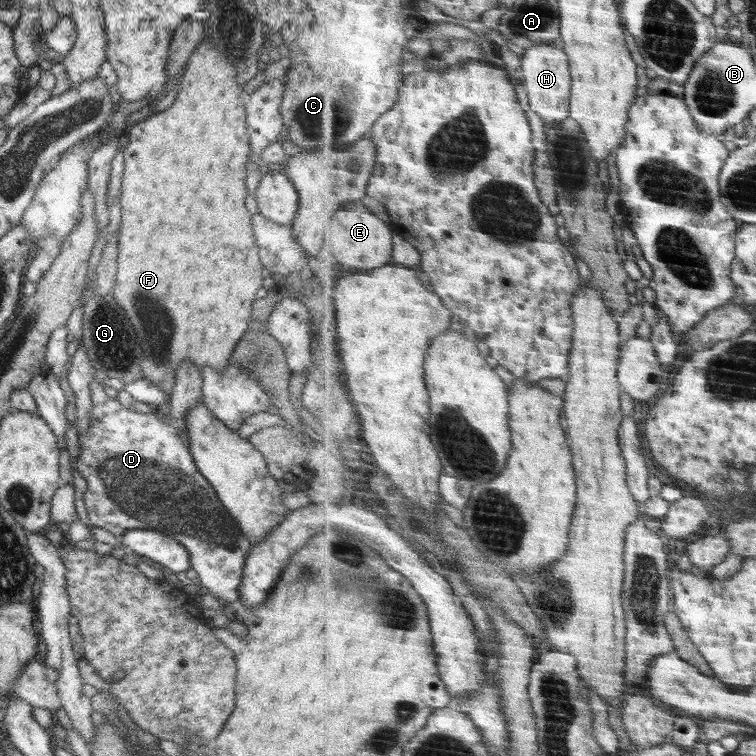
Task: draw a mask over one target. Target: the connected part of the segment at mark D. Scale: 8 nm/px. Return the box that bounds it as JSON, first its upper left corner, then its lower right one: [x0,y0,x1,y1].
[71,378,253,602]

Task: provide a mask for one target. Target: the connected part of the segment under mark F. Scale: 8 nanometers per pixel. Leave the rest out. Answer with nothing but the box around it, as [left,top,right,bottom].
[114,40,267,403]

